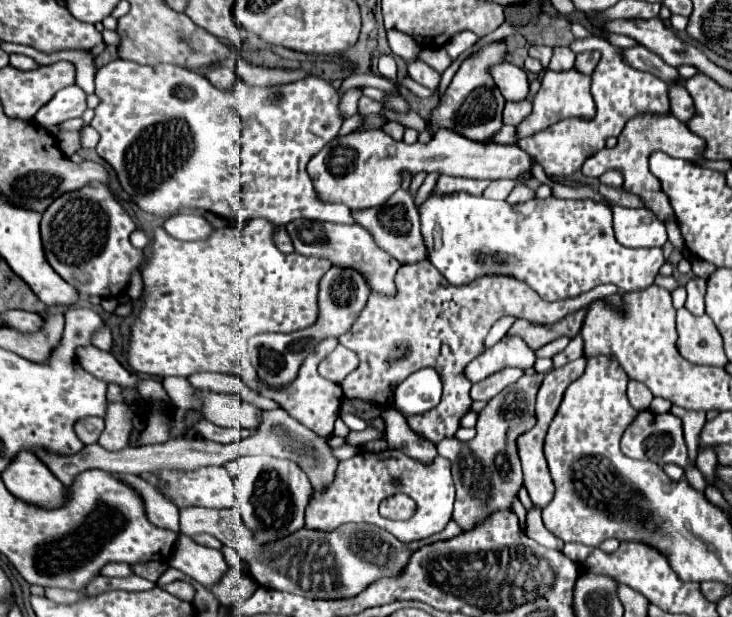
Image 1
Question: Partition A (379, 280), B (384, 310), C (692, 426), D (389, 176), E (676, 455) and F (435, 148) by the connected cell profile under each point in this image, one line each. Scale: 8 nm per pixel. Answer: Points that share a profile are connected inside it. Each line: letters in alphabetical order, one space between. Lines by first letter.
A
B
C
D F
E

